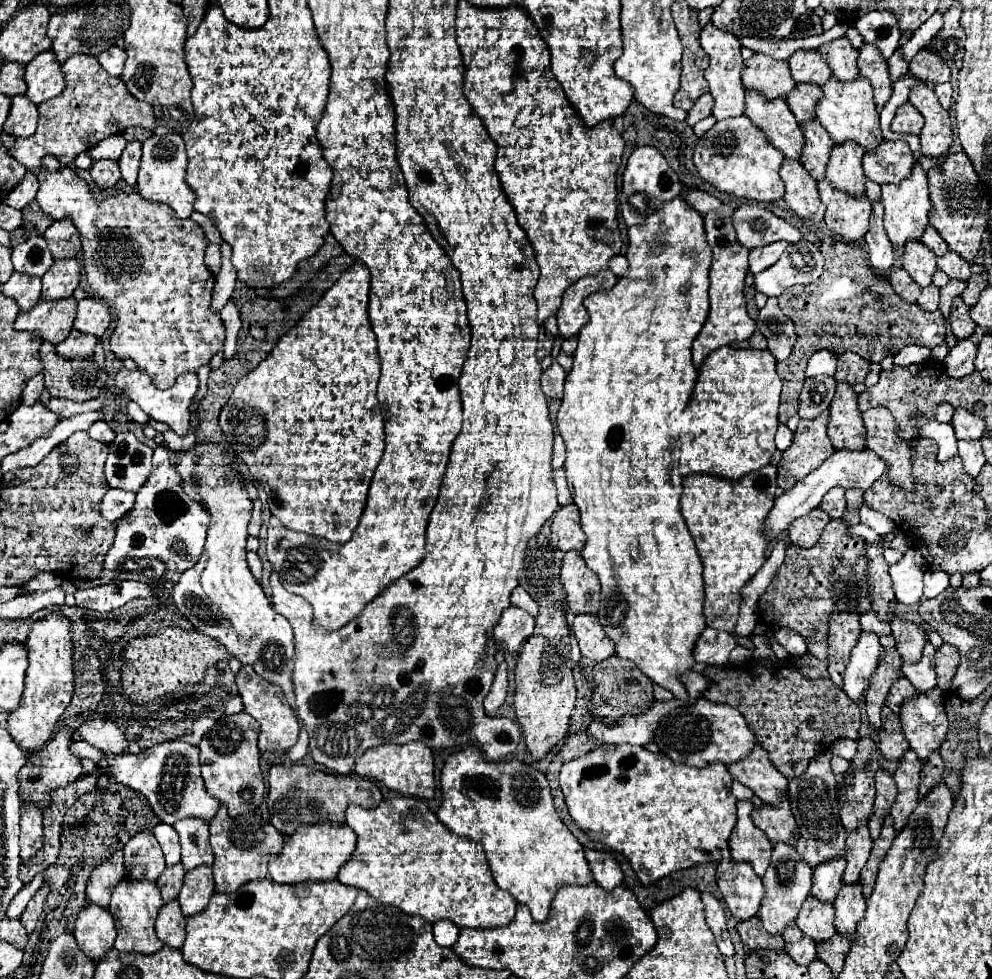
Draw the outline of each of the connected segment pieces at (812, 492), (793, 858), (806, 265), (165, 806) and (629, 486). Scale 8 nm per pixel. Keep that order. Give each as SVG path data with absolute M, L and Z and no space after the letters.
M863 449L863 451L835 451L827 461L823 461L823 465L819 469L815 469L811 475L803 477L799 483L795 483L793 489L785 491L781 497L775 499L775 505L773 509L769 511L765 523L763 523L763 529L765 529L765 535L769 537L769 541L777 539L781 531L785 531L789 527L791 521L795 521L797 517L801 515L807 515L811 509L815 509L823 495L833 489L833 487L843 487L843 489L851 489L851 487L857 487L857 489L863 489L867 491L867 487L871 487L879 475L885 471L885 463L879 459L879 455L875 455L871 449Z
M777 843L773 845L773 855L771 855L767 873L763 875L763 887L765 887L765 897L759 909L763 927L771 933L783 933L787 923L791 923L797 917L805 897L811 891L811 867L803 863L803 859L799 859L793 845Z
M797 241L781 259L755 275L755 289L767 297L779 297L793 285L809 285L823 273L823 257L815 243Z
M181 739L157 743L139 755L107 755L85 741L77 741L75 755L89 757L97 767L103 769L103 773L111 781L127 785L133 791L139 791L163 823L173 825L177 819L185 817L201 817L209 821L219 809L219 801L215 801L215 797L211 797L205 789L199 767L199 749Z
M675 197L667 203L663 203L663 207L659 207L659 211L655 211L655 215L651 215L643 225L637 227L629 227L629 243L627 243L627 253L625 257L629 259L629 271L627 275L619 277L617 283L607 289L607 291L599 291L593 293L585 299L585 309L589 313L589 323L579 331L579 345L575 351L575 361L573 361L573 369L567 375L567 383L565 383L565 397L563 403L559 407L557 413L557 421L555 427L559 431L559 435L563 437L565 445L567 445L567 461L565 461L565 471L567 471L567 481L569 481L569 489L573 495L573 503L579 507L581 511L581 527L587 535L587 543L583 549L583 559L587 561L587 567L599 577L601 581L601 595L603 595L603 603L599 605L599 621L605 627L605 633L609 639L615 641L615 655L633 661L653 683L669 689L677 699L687 701L687 691L681 685L679 677L681 673L691 671L693 661L693 647L697 637L701 635L701 631L707 627L705 625L705 617L703 617L703 565L699 559L699 553L695 549L695 543L689 535L689 529L685 525L685 519L679 509L679 499L683 491L683 478L687 475L681 475L679 471L679 457L681 457L681 429L683 429L683 419L687 419L687 403L691 399L695 381L697 381L697 369L691 361L691 345L695 341L695 337L699 335L703 323L707 321L707 313L709 313L709 297L707 297L707 289L709 289L709 267L711 267L711 247L705 239L705 229L703 229L703 217L699 215L699 211L695 211L693 207L689 207L683 197Z

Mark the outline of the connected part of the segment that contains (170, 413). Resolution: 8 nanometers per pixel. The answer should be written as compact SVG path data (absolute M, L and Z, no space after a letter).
M121 369L117 373L115 385L131 401L135 401L149 417L157 419L159 423L167 423L177 435L187 435L189 423L191 423L191 403L193 403L193 397L197 395L197 389L199 389L197 373L189 371L187 375L179 375L179 379L175 379L175 383L169 389L159 389L159 387L155 387L155 383L151 381L151 377L145 371L141 371L141 369L133 369L133 371Z

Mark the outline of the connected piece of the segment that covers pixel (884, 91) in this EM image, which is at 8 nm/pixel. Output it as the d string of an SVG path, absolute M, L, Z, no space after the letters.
M863 43L859 47L859 73L871 81L877 107L885 107L893 93L893 85L889 79L887 61L883 55L879 55L879 47L873 43Z

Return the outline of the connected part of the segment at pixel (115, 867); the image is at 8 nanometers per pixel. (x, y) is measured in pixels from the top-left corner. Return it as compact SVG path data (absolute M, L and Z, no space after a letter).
M115 851L109 859L105 859L99 867L95 867L89 875L87 883L87 901L99 907L107 907L113 889L125 877L123 851Z

